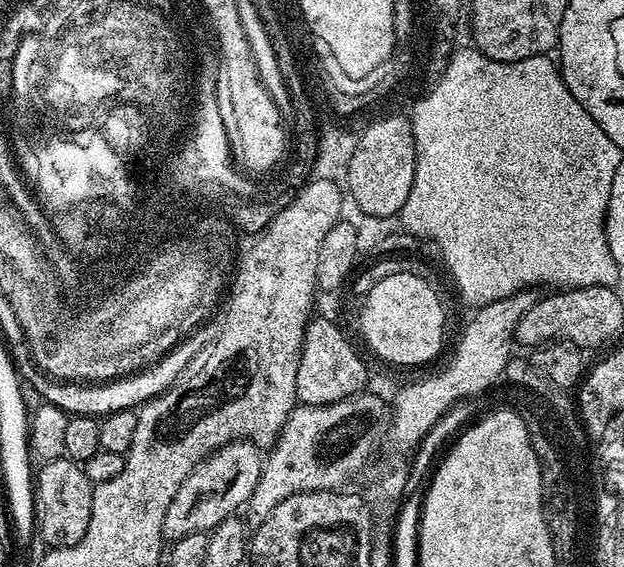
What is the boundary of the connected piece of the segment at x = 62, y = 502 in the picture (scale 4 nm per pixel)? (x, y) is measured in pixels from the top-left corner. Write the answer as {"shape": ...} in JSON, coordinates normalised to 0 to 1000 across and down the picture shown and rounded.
{"shape":[[[87,808],[61,824],[54,845],[54,926],[69,947],[71,965],[115,963],[143,938],[143,910],[149,910],[149,868],[152,859],[136,840],[131,820],[112,808]]]}

